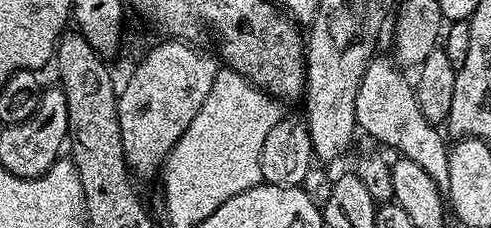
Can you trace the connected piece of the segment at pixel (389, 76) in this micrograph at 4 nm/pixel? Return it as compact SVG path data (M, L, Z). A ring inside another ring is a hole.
M376 56L365 68L365 76L357 88L356 127L362 133L364 130L369 137L376 138L381 145L392 146L396 155L413 160L413 164L425 168L439 189L445 192L449 188L448 143L443 143L442 136L435 131L438 130L436 123L425 120L421 107L417 105L414 85L398 70L400 67L388 58Z

